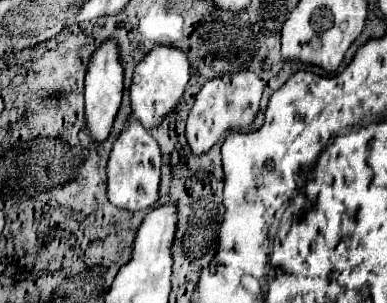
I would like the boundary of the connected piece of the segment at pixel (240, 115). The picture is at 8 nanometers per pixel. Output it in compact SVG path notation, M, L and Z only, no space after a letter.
M240 70L208 80L202 90L196 94L196 102L190 110L186 124L186 138L196 156L208 152L228 128L246 128L254 122L258 114L258 102L262 98L264 82L252 70Z

